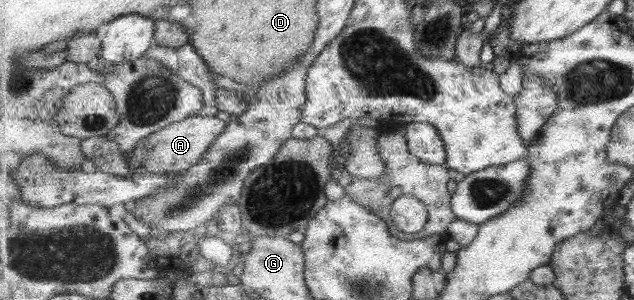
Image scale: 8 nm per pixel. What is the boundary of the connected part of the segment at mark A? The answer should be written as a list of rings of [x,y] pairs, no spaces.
[[[198,115],[188,117],[182,121],[176,121],[164,127],[160,131],[146,136],[138,142],[134,150],[134,156],[129,161],[132,172],[135,173],[158,173],[177,175],[179,172],[190,169],[196,165],[208,148],[214,143],[221,133],[228,127],[228,120],[218,119],[215,115]]]

